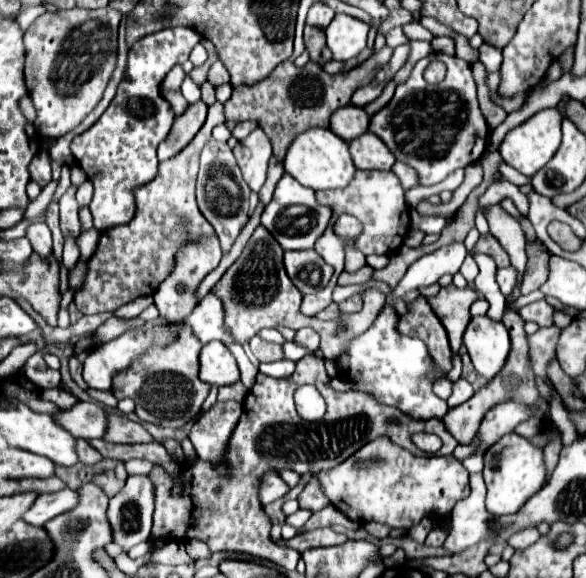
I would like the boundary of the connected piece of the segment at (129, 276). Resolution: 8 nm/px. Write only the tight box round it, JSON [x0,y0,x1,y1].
[74,102,222,314]

